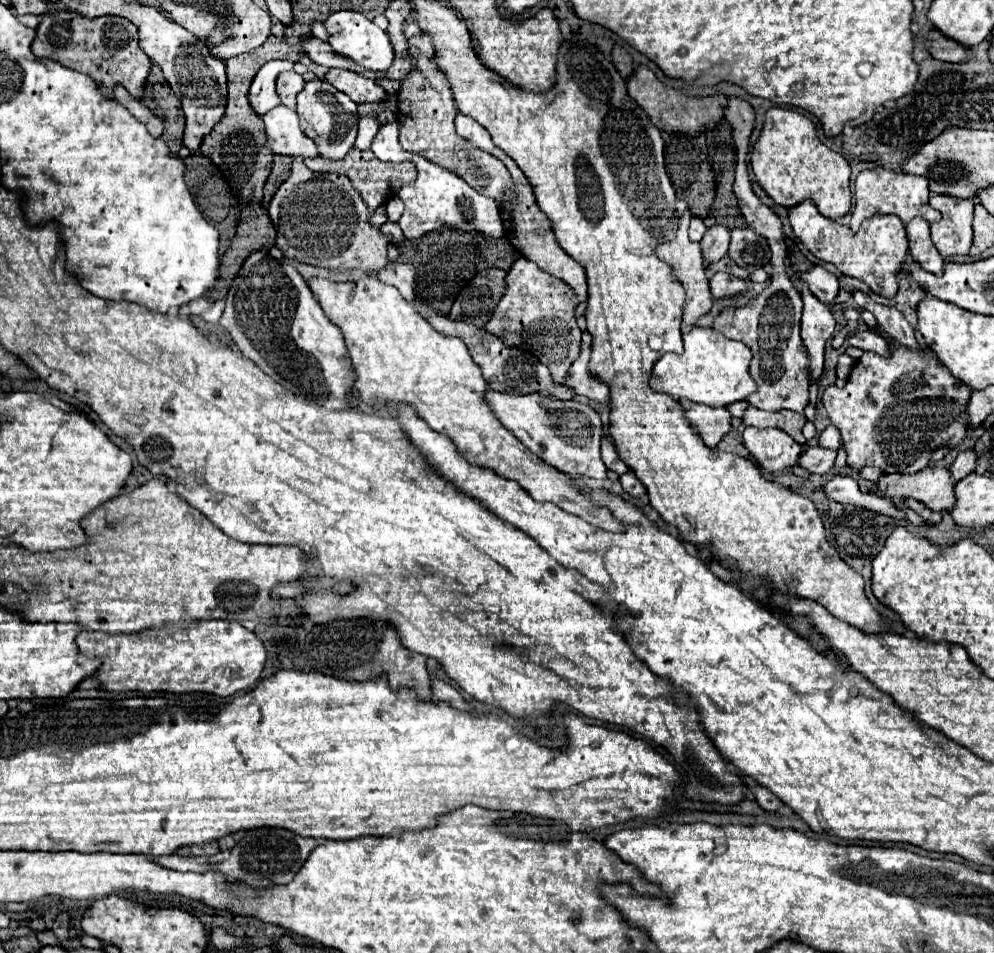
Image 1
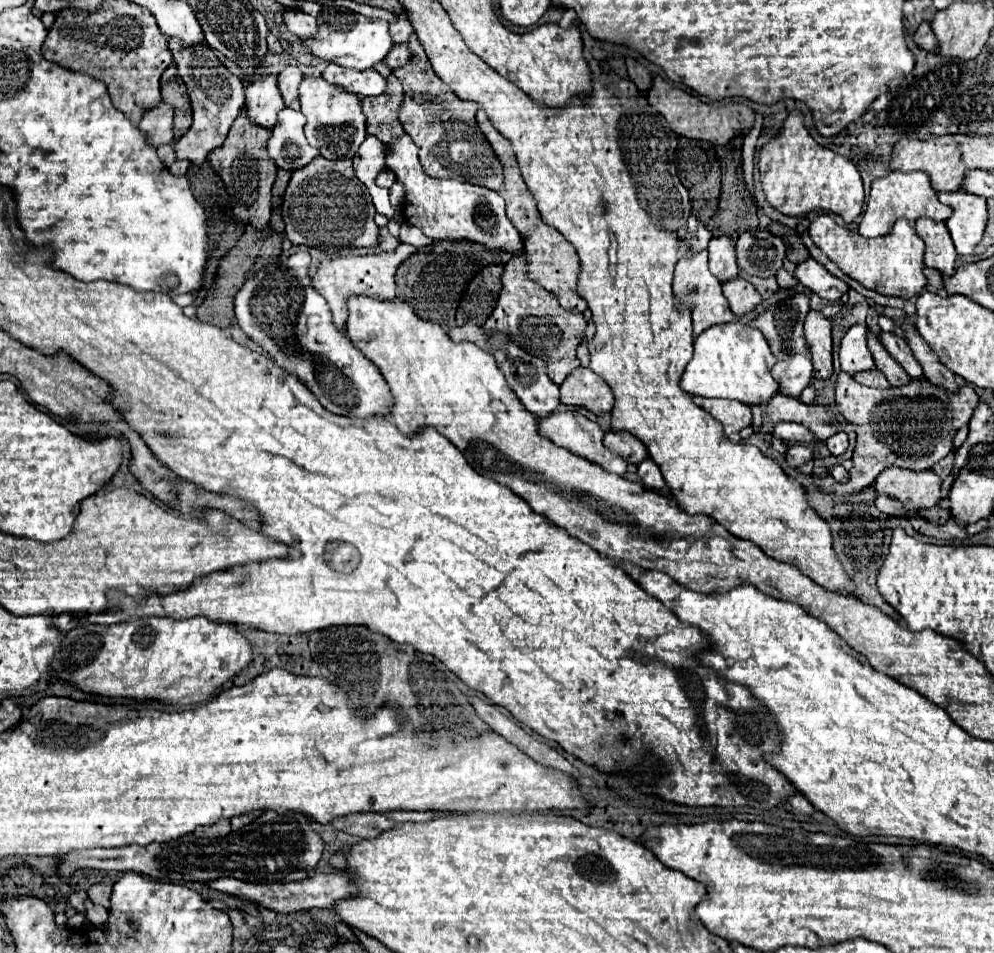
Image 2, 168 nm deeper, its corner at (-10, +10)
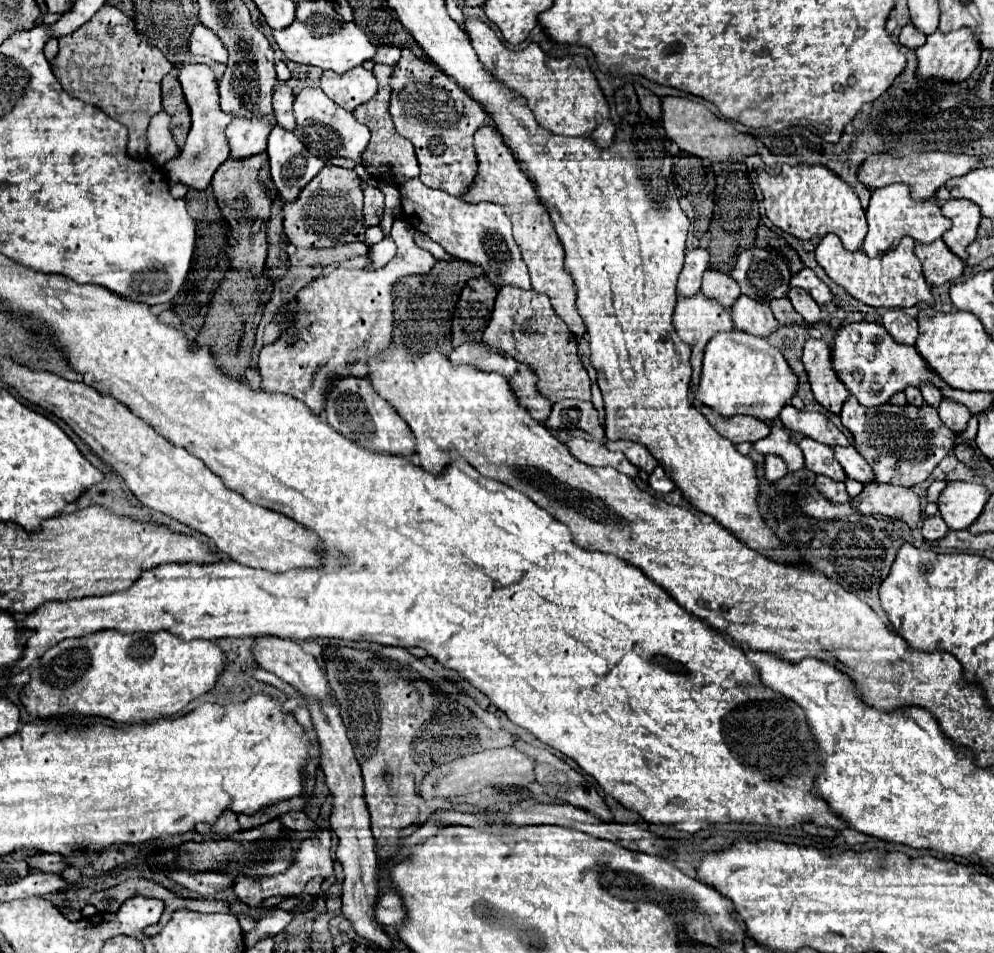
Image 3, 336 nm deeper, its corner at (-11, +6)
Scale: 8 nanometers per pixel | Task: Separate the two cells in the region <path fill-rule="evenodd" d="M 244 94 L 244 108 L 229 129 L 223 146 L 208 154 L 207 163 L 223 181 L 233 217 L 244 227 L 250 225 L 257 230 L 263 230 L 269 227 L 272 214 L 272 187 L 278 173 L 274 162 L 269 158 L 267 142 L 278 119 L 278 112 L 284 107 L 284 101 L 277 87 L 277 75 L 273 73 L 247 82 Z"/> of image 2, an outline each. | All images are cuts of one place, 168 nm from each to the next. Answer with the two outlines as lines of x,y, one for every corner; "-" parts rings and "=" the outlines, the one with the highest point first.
270,73
257,77
256,81
247,82
244,94
244,108
250,122
262,128
275,127
278,112
284,107
283,97
277,87
277,75
=
242,108
238,118
229,129
225,143
212,150
208,154
207,161
212,171
223,181
233,217
244,227
250,225
257,230
269,227
272,214
272,187
278,173
267,150
271,131
272,129
262,128
250,122
245,108

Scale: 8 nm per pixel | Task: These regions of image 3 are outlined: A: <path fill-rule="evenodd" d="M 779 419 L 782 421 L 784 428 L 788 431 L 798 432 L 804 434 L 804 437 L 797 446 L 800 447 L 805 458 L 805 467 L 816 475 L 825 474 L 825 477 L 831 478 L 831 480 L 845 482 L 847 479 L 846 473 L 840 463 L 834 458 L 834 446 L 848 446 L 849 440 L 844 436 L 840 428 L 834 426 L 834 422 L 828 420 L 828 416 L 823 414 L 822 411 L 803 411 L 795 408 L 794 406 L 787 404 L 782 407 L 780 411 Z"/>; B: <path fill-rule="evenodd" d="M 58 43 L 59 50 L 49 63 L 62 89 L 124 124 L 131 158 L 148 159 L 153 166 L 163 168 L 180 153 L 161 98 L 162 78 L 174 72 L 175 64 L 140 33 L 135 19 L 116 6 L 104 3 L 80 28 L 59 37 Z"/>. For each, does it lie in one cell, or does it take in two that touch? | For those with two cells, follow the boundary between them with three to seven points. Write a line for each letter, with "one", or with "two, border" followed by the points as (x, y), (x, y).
A: two, border (804, 436), (807, 435), (832, 447)
B: two, border (162, 110), (149, 120), (145, 131), (147, 158)

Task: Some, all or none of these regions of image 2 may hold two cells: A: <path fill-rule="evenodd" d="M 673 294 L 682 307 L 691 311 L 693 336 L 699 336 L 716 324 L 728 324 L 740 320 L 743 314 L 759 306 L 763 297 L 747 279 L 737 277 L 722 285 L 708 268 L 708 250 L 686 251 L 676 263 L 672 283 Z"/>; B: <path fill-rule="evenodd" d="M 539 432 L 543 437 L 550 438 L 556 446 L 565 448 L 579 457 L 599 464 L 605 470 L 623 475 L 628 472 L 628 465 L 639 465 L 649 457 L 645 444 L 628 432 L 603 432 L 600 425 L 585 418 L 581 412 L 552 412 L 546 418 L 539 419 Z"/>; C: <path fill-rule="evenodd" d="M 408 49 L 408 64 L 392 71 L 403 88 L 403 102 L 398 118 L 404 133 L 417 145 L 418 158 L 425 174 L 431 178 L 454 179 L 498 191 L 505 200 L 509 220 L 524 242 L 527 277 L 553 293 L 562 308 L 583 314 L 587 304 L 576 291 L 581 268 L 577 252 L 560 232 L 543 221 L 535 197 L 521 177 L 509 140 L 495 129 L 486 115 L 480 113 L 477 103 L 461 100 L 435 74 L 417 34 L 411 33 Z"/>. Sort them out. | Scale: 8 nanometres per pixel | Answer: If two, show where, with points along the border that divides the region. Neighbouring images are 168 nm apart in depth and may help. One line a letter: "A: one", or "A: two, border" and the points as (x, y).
A: two, border (722, 285), (722, 294), (732, 311), (734, 320)
B: two, border (604, 434), (602, 437), (603, 444), (610, 451), (619, 454), (628, 464)
C: two, border (479, 112), (475, 116), (475, 121), (502, 166), (502, 181), (497, 188), (498, 190)

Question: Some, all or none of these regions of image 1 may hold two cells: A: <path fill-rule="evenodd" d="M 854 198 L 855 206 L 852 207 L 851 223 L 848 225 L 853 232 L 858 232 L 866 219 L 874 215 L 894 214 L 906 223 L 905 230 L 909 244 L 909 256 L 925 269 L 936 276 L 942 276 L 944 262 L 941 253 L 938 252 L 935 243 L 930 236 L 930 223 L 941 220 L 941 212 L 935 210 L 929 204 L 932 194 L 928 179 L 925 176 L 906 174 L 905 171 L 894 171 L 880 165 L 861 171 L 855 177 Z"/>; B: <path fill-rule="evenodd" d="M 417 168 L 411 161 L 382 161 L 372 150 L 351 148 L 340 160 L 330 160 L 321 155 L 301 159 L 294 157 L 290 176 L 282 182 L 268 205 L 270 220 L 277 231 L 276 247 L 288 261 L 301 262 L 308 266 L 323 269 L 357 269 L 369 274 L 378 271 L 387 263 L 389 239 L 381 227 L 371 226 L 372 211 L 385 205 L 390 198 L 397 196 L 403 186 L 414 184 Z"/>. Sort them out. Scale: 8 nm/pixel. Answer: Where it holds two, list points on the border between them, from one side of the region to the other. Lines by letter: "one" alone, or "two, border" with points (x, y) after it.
A: two, border (906, 223), (915, 215), (920, 215), (929, 223)
B: two, border (303, 159), (302, 161), (315, 171), (342, 173), (360, 194), (360, 198), (372, 210)

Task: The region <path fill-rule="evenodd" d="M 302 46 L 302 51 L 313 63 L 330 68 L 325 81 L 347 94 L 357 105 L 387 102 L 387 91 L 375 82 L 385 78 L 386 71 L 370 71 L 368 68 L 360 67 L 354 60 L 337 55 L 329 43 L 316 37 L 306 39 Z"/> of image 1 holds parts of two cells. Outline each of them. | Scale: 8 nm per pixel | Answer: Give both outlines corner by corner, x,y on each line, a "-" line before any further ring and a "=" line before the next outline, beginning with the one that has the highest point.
311,36
310,39
306,39
302,46
302,51
310,60
313,60
313,63
329,67
330,69
351,70
370,80
379,80
386,76
386,71
370,71
368,68
358,66
358,64
354,63
354,60
346,59
346,56
337,55
337,52
331,49
329,43
322,42
316,37
=
331,68
326,73
325,81
347,94
357,105
387,102
388,94
384,88
381,88
375,80
365,78
351,70

